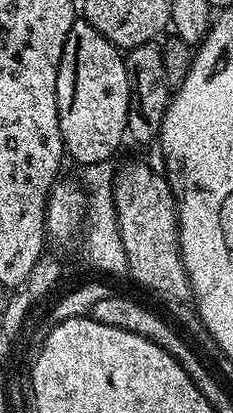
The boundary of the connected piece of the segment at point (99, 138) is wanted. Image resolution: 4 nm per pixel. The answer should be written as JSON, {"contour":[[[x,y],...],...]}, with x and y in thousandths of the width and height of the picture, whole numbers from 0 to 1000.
{"contour":[[[330,48],[296,68],[279,116],[262,126],[262,155],[245,174],[245,271],[262,339],[283,380],[339,392],[343,404],[489,385],[511,351],[545,334],[545,283],[562,269],[562,196],[545,172],[545,145],[532,123],[451,97],[399,58],[369,48]]]}

